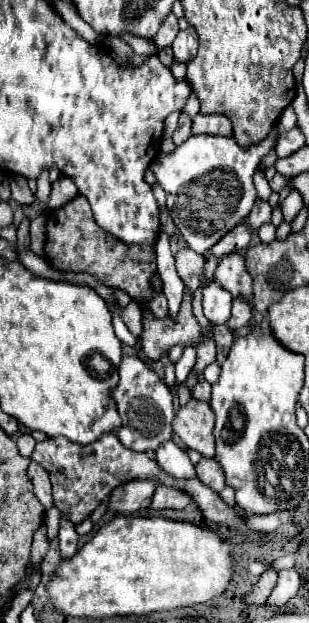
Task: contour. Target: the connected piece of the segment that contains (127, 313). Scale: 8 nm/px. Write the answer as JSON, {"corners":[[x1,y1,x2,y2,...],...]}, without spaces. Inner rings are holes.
{"corners":[[132,300,132,302,130,302,128,306,124,306,124,308,122,308,118,302,114,302,114,304,110,304,110,310,124,320,124,324,128,326,128,330,130,330,134,336,138,336,138,334,142,332,142,310,140,310,138,302]]}

